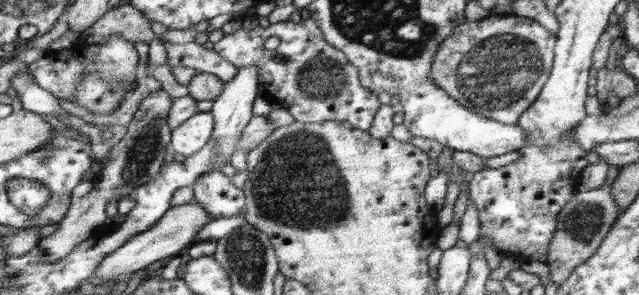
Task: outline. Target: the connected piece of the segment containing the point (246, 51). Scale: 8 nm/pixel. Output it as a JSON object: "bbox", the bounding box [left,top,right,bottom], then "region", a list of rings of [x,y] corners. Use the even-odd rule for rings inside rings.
{"bbox":[214,17,381,131],"region":[[[311,17],[297,23],[289,20],[271,23],[267,28],[259,26],[249,32],[241,27],[214,44],[214,51],[237,65],[238,69],[256,66],[258,96],[267,100],[273,110],[285,108],[297,122],[338,120],[366,131],[373,126],[381,102],[377,100],[377,94],[369,92],[363,85],[359,68],[351,63],[341,49],[327,43],[319,27]],[[271,36],[281,39],[275,50],[263,47]]]}

